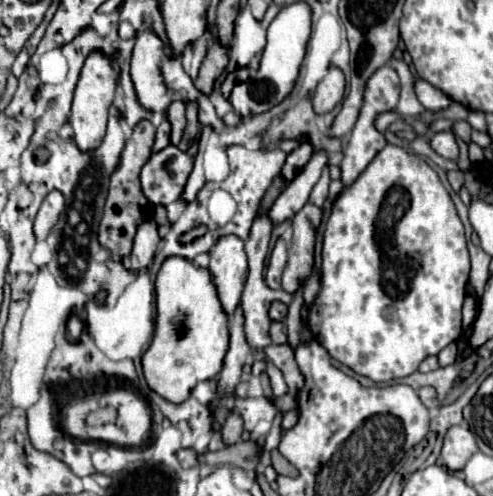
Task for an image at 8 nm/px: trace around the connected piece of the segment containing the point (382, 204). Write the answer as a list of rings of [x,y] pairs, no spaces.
[[[387,144],[373,160],[371,164],[361,172],[361,176],[347,186],[339,198],[333,204],[333,212],[327,220],[325,234],[323,234],[323,250],[321,250],[321,290],[315,298],[315,302],[309,306],[307,316],[307,328],[311,330],[313,338],[325,346],[331,358],[337,362],[349,366],[353,372],[371,378],[373,382],[391,382],[397,378],[405,378],[417,370],[417,366],[427,358],[439,354],[447,344],[457,342],[461,336],[461,306],[463,298],[467,294],[467,282],[469,282],[469,252],[467,242],[463,234],[463,224],[455,212],[455,206],[449,198],[449,192],[443,188],[439,176],[435,170],[425,164],[419,156],[409,154],[401,146]]]

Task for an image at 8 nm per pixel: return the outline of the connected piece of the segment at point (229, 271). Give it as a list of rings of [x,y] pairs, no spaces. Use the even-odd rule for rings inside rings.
[[[221,236],[221,240],[217,240],[209,254],[211,254],[209,270],[217,284],[219,300],[225,312],[231,316],[241,300],[241,292],[245,286],[247,272],[245,242],[239,236]]]

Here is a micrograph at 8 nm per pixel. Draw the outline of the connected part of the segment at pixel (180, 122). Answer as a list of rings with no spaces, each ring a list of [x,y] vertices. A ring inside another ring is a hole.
[[[179,100],[169,104],[167,108],[167,120],[171,122],[171,144],[179,144],[183,130],[185,130],[185,104],[181,104]]]

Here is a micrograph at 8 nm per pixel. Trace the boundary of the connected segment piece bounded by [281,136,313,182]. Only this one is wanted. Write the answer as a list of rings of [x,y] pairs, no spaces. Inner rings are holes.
[[[303,136],[303,138],[299,140],[299,146],[297,146],[291,154],[287,154],[285,166],[283,166],[283,170],[281,170],[283,178],[285,178],[287,182],[289,182],[289,180],[293,180],[293,178],[297,176],[297,172],[299,172],[299,170],[309,162],[311,154],[313,154],[313,146],[311,146],[309,138],[307,138],[307,136]]]

